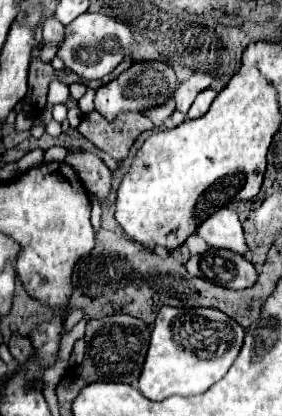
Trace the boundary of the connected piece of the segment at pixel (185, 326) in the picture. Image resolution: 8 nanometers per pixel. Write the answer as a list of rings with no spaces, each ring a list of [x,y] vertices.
[[[162,306],[152,328],[150,348],[138,380],[140,392],[150,400],[172,394],[194,396],[206,392],[230,370],[244,342],[244,328],[216,308]]]

